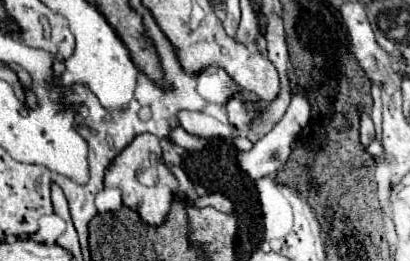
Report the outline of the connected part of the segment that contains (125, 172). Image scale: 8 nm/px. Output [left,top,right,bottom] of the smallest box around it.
[105,138,179,226]

